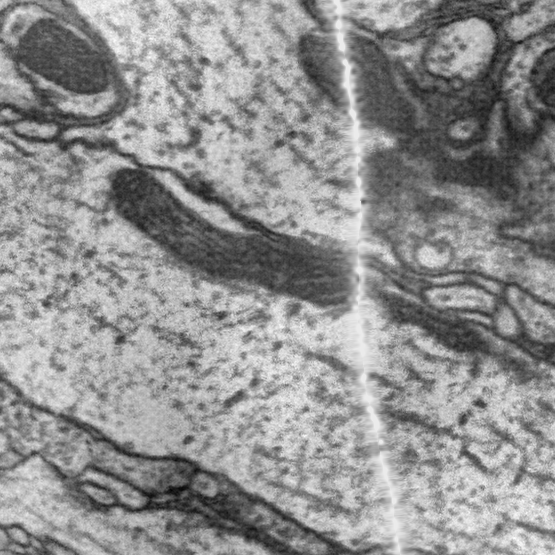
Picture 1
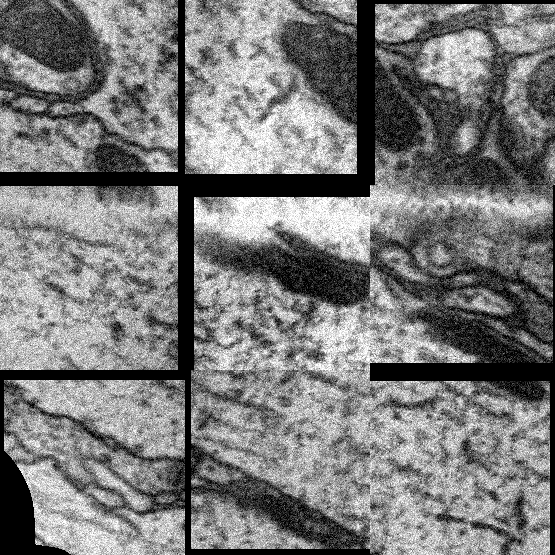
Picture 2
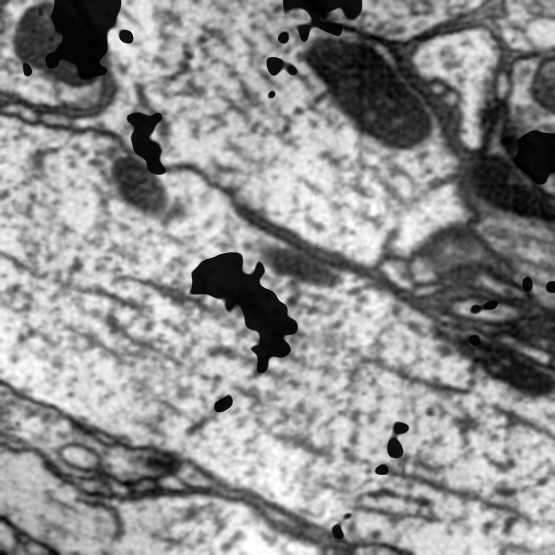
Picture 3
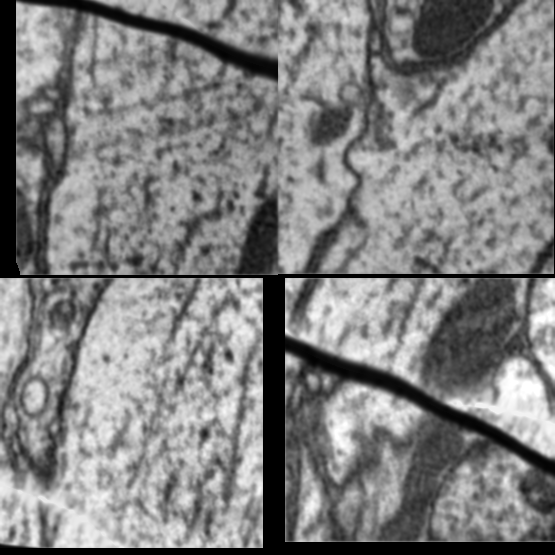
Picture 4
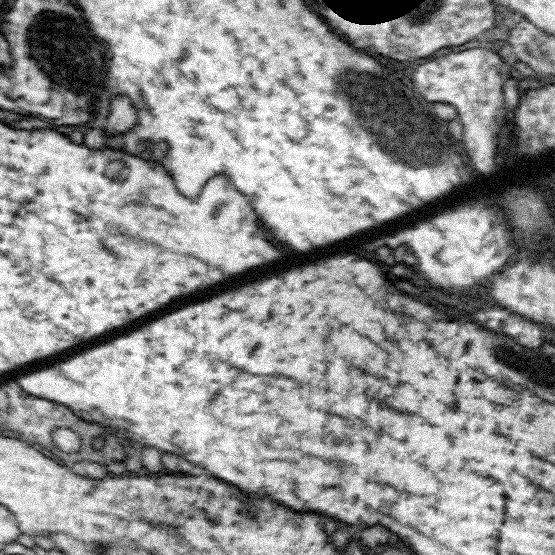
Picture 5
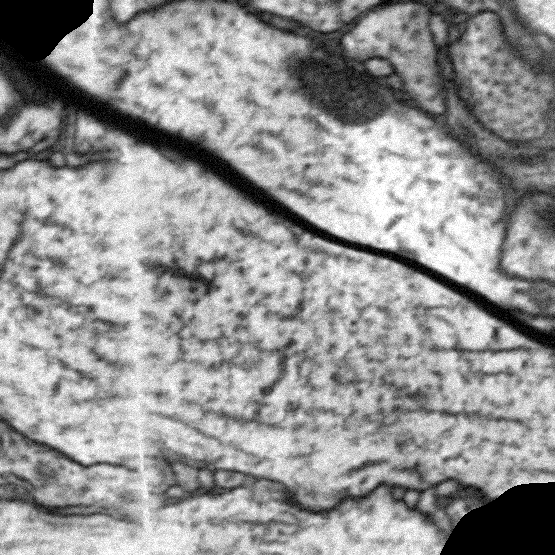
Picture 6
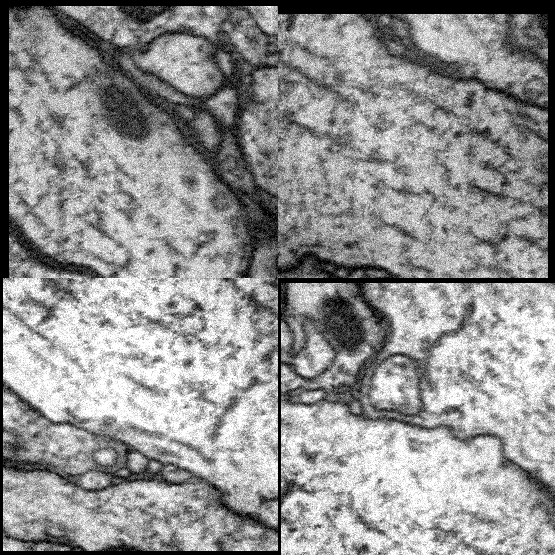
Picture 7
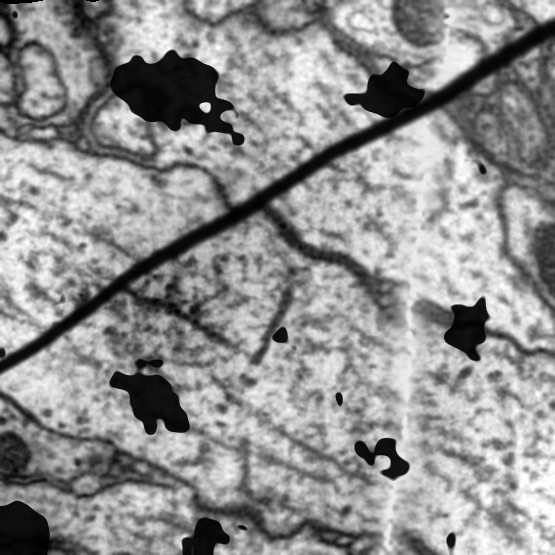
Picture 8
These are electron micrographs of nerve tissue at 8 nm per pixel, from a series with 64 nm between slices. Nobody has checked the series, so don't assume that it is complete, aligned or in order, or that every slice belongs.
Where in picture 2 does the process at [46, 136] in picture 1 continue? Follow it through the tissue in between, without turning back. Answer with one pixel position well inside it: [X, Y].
[28, 104]

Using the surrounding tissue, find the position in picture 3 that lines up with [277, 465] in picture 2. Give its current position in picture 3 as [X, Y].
[262, 471]

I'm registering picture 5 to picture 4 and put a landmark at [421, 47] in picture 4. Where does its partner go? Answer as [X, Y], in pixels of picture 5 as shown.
[84, 89]

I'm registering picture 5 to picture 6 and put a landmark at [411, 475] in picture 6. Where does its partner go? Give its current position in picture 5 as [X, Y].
[347, 507]

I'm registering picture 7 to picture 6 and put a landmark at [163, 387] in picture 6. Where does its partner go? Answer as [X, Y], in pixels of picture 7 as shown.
[137, 370]

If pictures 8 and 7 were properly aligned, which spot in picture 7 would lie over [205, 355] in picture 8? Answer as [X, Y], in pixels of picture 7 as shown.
[218, 355]

